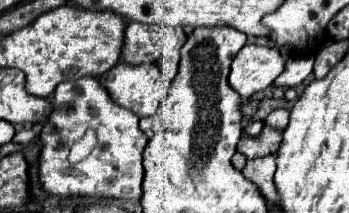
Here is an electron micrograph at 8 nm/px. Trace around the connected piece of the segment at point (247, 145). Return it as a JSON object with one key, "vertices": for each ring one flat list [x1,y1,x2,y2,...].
{"vertices":[[263,123,263,129,257,137,243,137,237,143,237,151,243,153,247,159,275,155,277,147,281,145,281,135,283,135,283,131,273,129,267,123]]}

